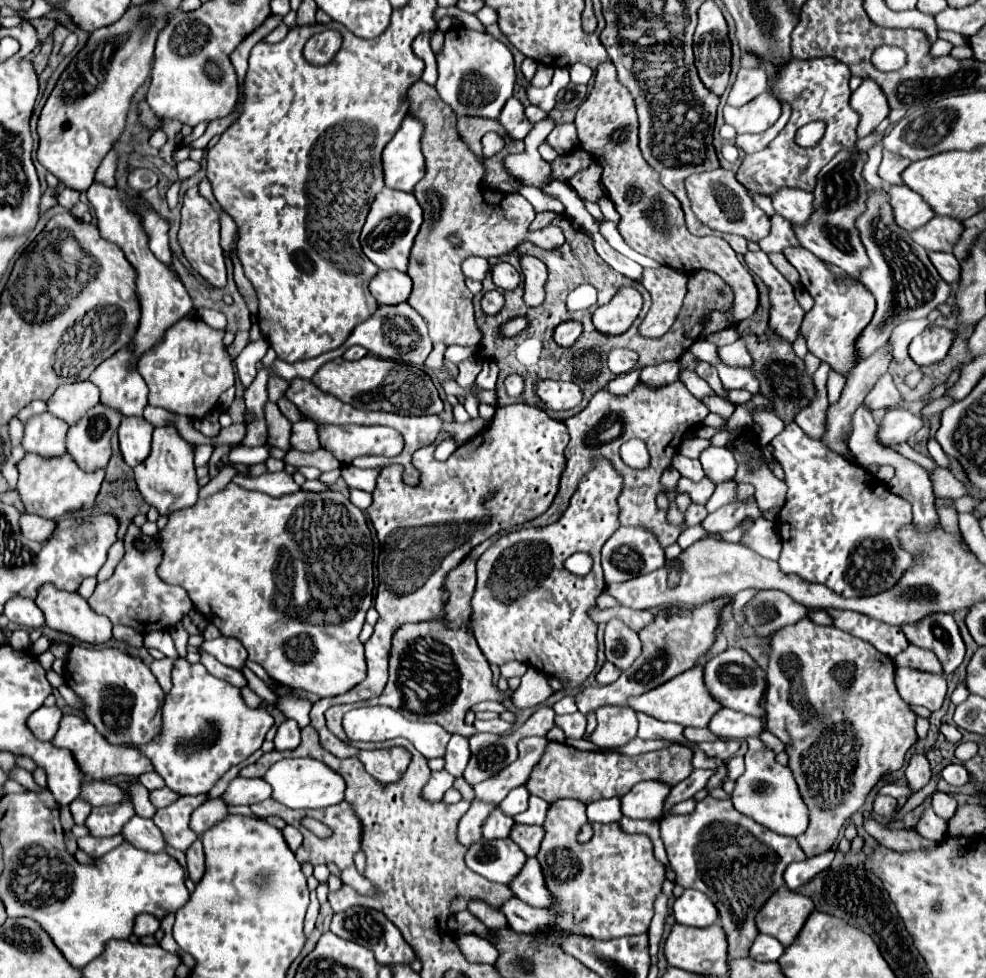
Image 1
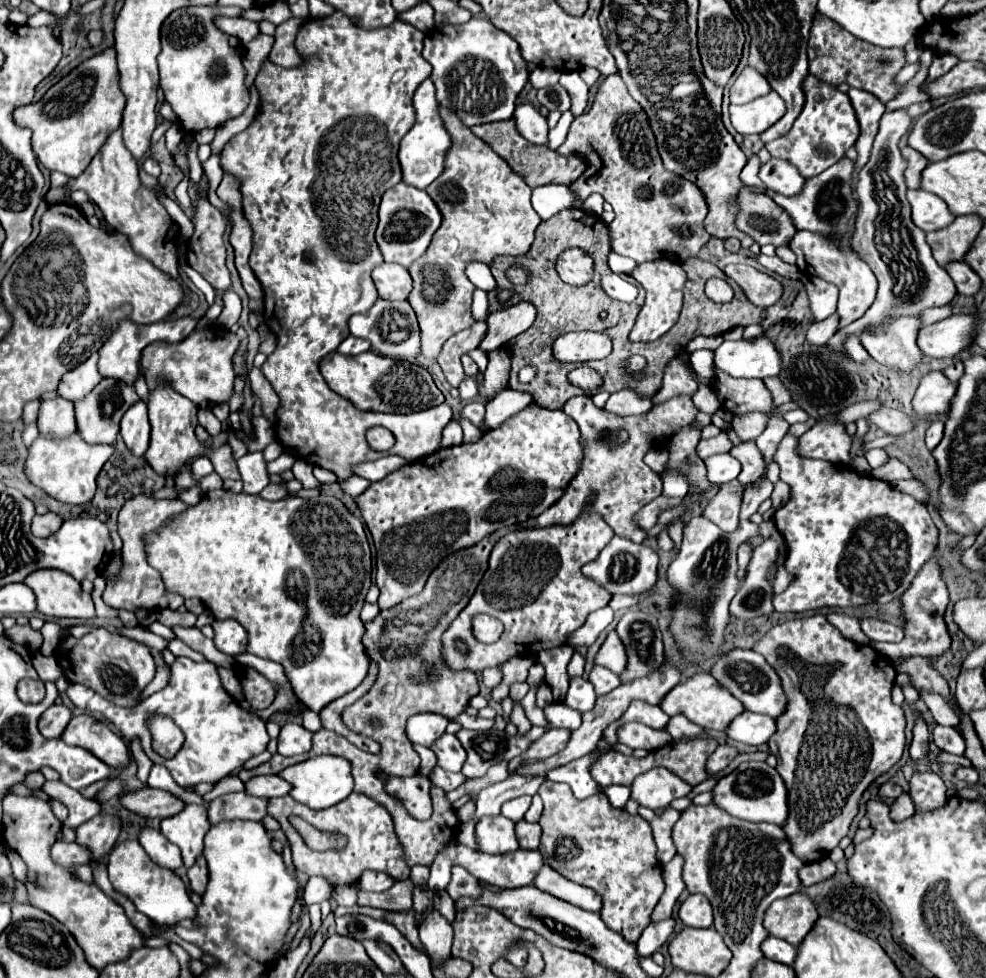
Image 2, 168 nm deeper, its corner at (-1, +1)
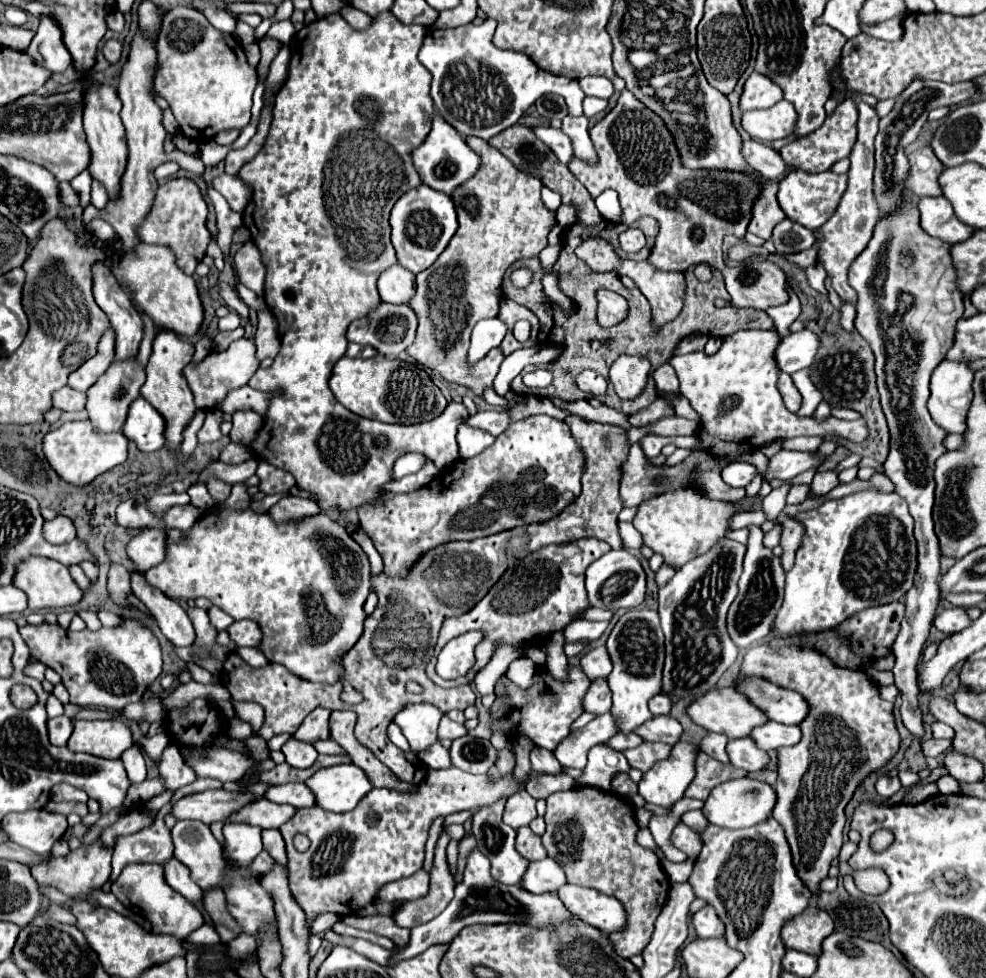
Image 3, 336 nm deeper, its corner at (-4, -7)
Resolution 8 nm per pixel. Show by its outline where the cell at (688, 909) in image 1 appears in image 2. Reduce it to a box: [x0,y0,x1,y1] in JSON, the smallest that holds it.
[679,894,713,928]

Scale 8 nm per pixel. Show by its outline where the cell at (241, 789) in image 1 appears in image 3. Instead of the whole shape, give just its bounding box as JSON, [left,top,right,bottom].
[264,784,314,808]

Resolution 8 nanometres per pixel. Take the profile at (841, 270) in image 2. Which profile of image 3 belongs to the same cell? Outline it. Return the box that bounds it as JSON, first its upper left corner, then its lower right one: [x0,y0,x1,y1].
[814,102,878,304]

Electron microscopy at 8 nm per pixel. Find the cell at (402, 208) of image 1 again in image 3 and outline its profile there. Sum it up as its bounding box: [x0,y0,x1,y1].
[390,186,458,274]

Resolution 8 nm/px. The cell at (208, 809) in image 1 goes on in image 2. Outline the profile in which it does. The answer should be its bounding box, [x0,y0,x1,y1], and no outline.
[209,792,267,824]

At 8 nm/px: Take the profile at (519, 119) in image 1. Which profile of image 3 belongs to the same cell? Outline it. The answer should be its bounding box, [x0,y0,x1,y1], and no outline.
[532,126,574,164]

